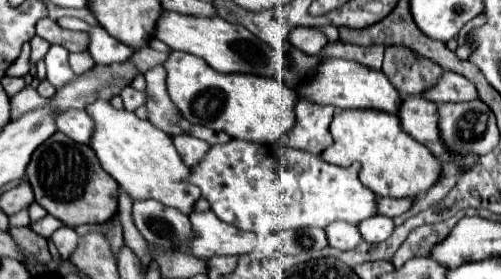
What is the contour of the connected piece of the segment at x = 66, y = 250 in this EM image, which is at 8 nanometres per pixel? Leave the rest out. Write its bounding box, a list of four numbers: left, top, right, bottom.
[51,227,79,259]

